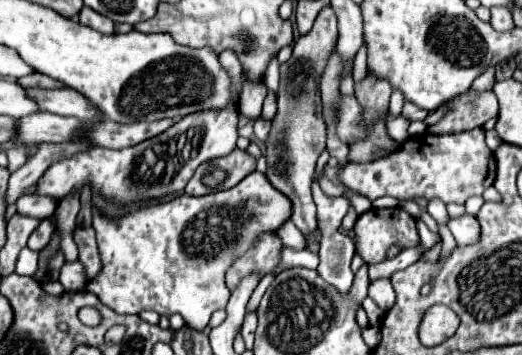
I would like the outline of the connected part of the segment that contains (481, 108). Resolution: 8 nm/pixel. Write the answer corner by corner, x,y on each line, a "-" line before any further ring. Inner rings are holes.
465,92
455,98
453,110
429,126
431,134
453,134
483,126
489,118
497,118
497,96
493,92

